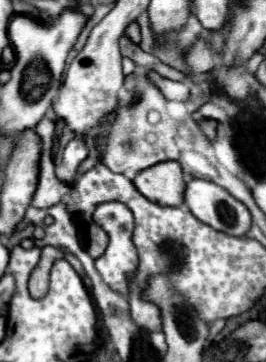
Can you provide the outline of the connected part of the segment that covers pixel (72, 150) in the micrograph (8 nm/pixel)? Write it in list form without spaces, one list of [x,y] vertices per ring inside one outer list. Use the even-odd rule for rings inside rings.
[[[74,137],[74,139],[66,145],[66,149],[64,149],[64,159],[62,159],[64,169],[68,171],[70,177],[76,177],[76,169],[78,169],[78,165],[80,165],[86,157],[88,157],[88,147],[86,147],[84,139],[82,139],[82,137]]]

